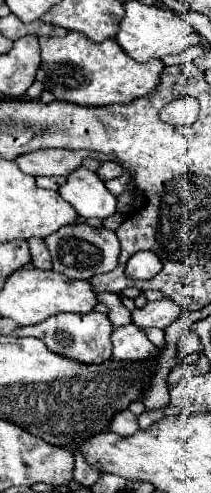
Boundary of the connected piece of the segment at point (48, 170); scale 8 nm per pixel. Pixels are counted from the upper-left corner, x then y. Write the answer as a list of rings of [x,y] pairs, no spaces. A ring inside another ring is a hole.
[[[49,148],[39,152],[29,152],[19,156],[17,166],[31,176],[55,176],[55,174],[71,174],[81,166],[85,158],[99,158],[101,154],[89,150],[69,150],[69,148]]]

